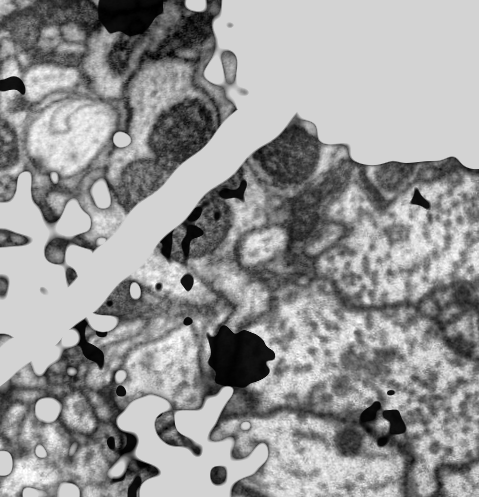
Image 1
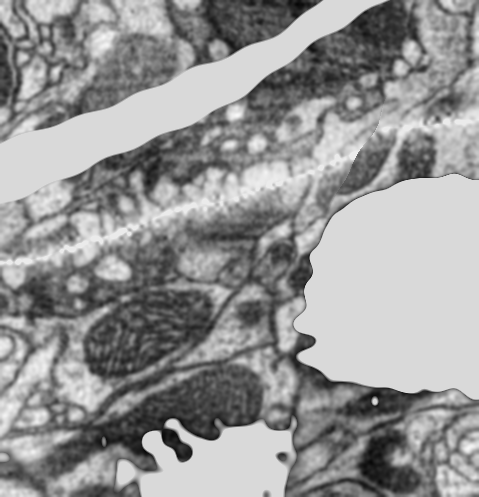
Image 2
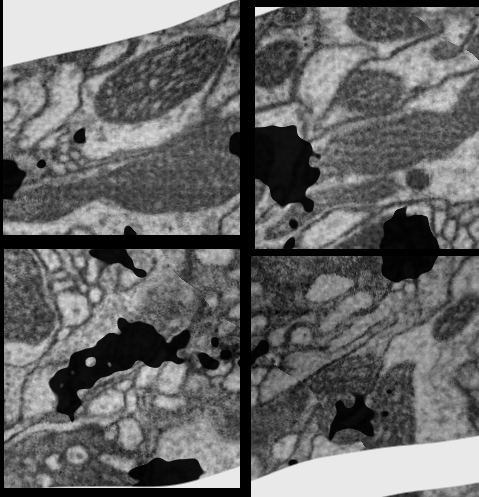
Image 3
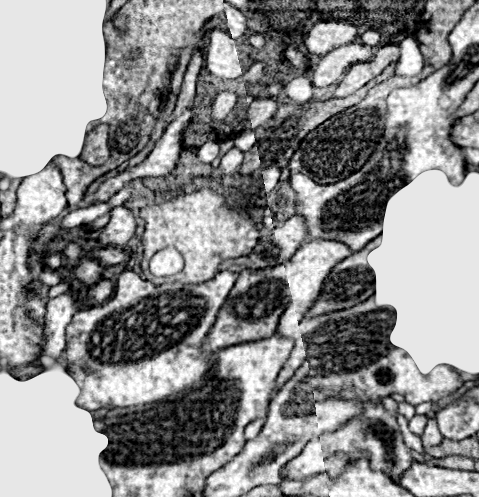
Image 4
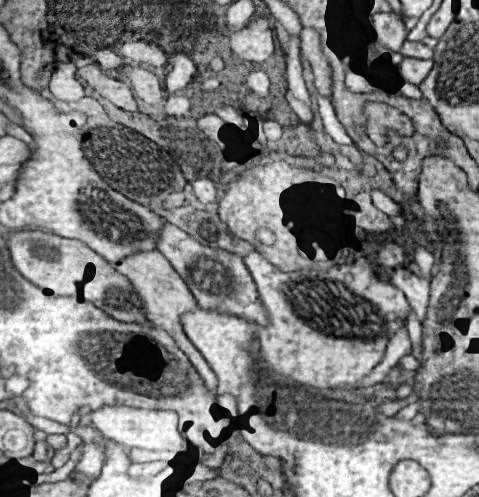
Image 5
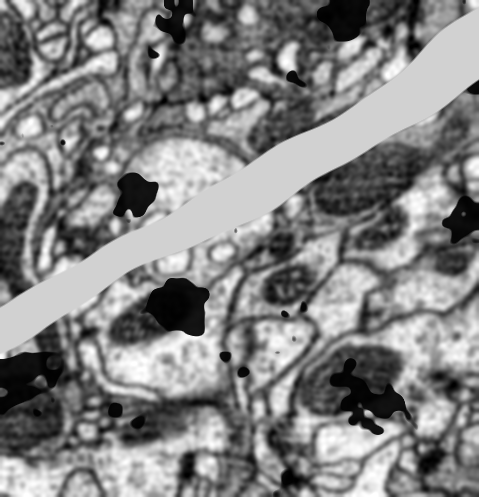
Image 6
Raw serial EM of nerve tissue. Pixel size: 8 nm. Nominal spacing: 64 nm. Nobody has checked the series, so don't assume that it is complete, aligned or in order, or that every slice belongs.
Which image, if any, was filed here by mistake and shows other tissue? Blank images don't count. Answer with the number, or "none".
1

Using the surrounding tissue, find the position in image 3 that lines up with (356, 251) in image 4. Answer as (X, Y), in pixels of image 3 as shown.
(388, 56)

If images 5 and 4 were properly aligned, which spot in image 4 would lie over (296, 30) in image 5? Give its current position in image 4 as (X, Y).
(185, 48)

